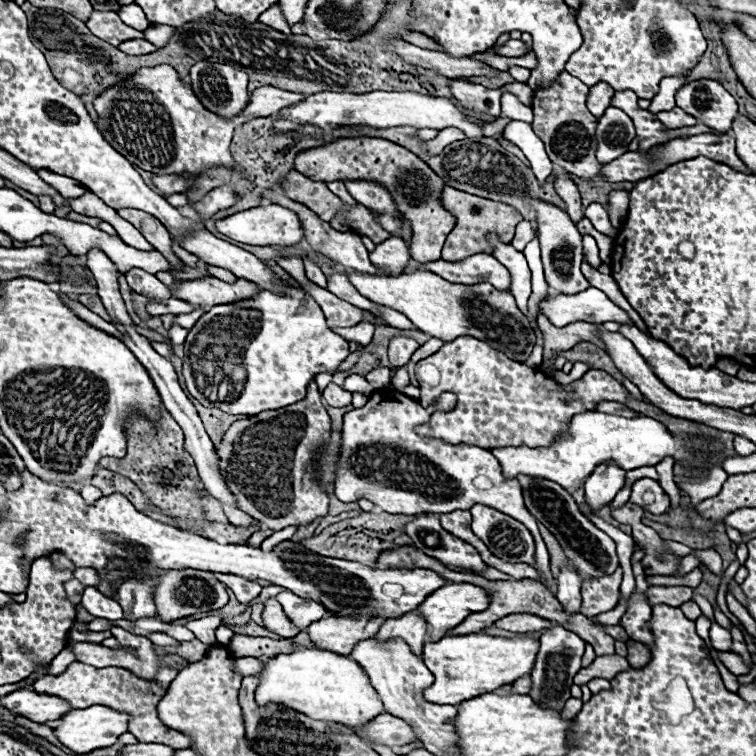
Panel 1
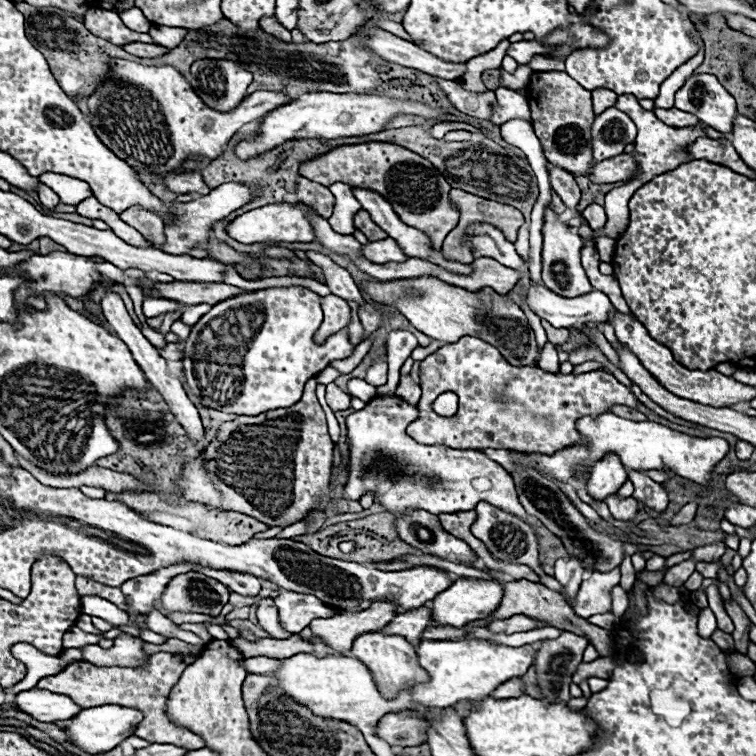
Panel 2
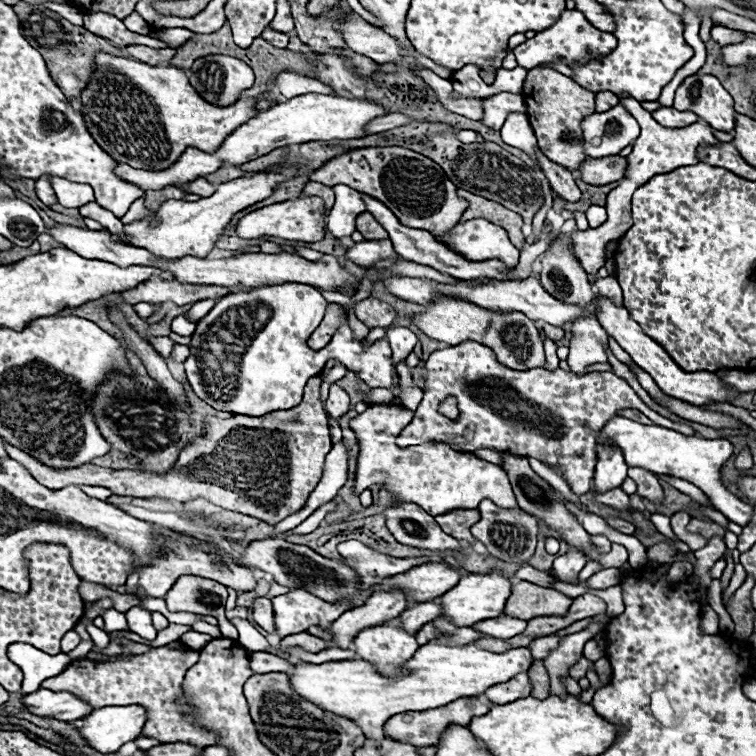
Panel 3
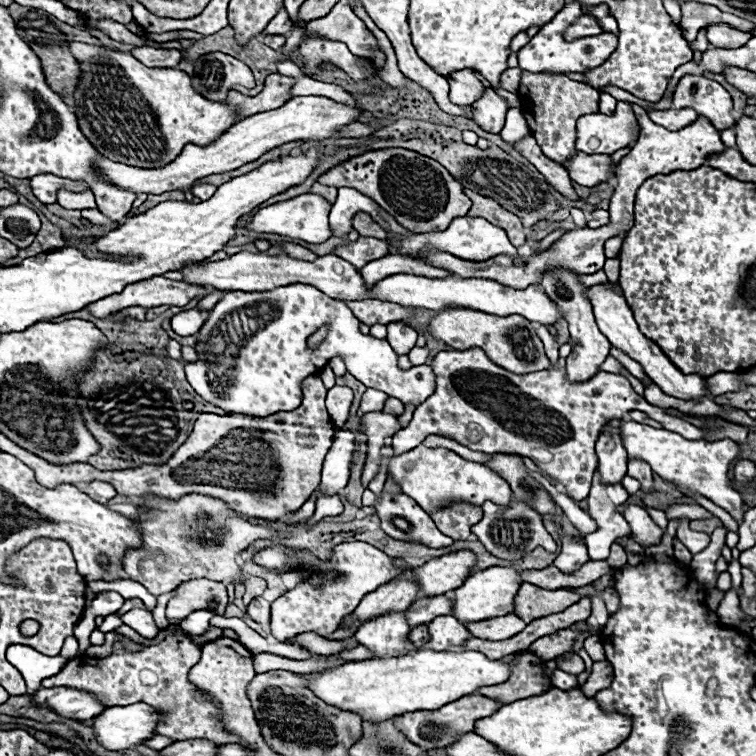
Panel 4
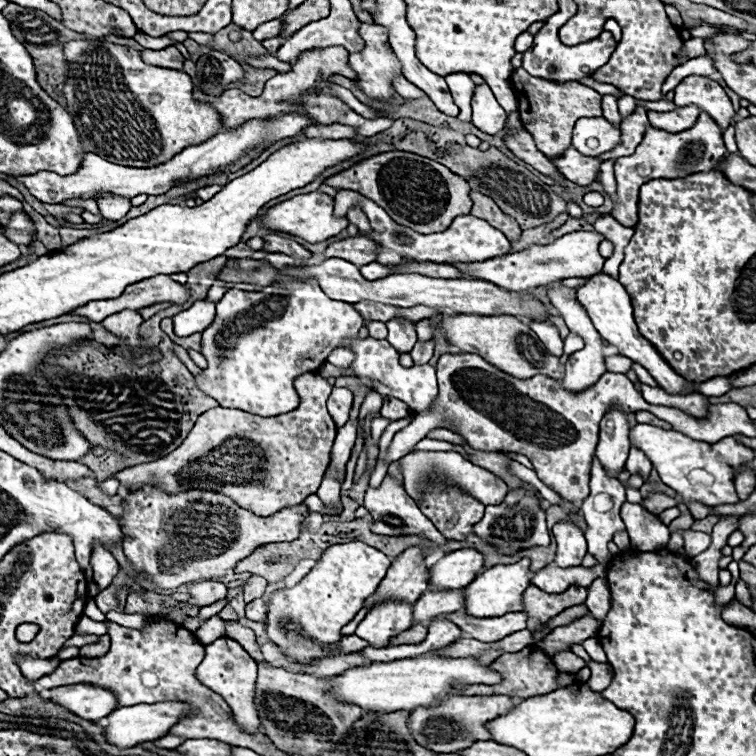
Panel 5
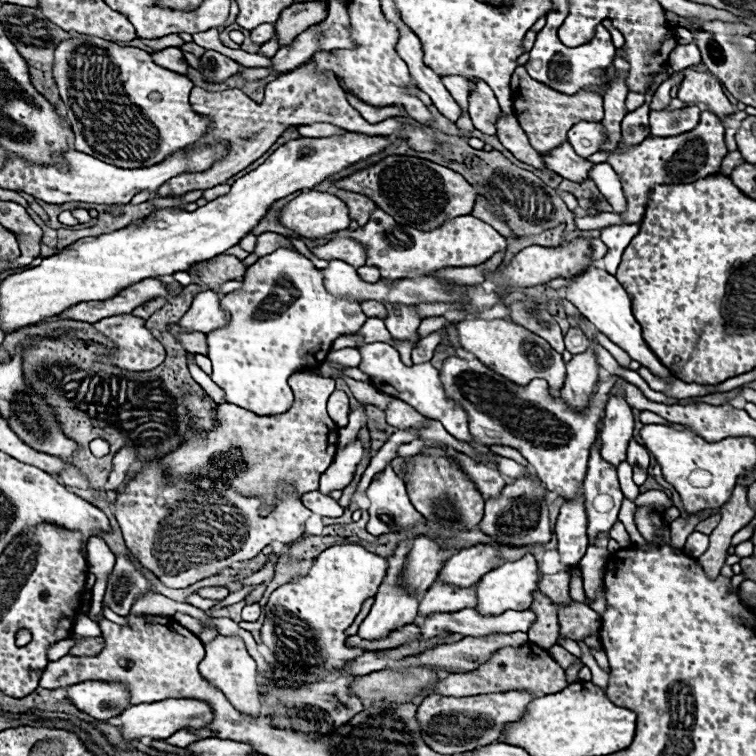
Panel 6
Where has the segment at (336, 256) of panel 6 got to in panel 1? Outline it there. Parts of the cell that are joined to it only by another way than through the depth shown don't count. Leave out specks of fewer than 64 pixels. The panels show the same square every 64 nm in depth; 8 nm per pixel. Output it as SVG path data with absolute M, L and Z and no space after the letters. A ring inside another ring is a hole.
M392 236L392 238L376 244L376 250L370 252L370 260L378 268L388 268L390 274L400 274L408 266L410 252L402 238Z

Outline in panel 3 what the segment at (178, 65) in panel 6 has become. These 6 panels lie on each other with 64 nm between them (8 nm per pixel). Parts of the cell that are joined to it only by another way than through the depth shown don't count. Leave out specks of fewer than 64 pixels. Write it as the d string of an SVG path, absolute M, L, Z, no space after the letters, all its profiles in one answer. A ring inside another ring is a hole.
M126 46L126 52L146 64L168 64L168 60L174 56L174 48L148 48L148 46Z

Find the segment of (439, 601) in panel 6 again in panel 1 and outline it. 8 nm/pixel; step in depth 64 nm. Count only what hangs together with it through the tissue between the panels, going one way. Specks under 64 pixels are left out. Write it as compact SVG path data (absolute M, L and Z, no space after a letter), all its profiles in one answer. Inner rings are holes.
M408 612L400 618L386 620L380 626L380 630L376 634L376 640L386 642L386 640L394 640L394 638L402 638L410 646L412 654L422 658L422 646L426 642L426 624L424 624L424 620L420 620L420 616L416 616L414 612Z

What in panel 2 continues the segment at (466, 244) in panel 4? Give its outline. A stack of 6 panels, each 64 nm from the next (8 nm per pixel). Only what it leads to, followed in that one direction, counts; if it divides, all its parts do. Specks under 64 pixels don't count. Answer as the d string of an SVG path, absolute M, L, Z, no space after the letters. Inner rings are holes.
M474 224L468 230L468 234L474 248L474 256L492 256L494 260L498 260L500 264L512 270L518 270L522 274L528 272L526 262L518 256L514 244L504 240L504 234L498 228L490 224Z

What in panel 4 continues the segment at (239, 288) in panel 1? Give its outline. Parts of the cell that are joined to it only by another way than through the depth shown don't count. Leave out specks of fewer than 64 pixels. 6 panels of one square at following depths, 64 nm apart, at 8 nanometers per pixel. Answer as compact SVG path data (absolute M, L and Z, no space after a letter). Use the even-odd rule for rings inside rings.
M154 276L154 278L144 280L140 284L130 284L128 288L124 288L124 292L120 292L116 296L108 296L104 300L92 302L88 306L88 310L96 318L104 318L108 314L114 314L114 312L118 312L122 308L130 308L130 306L144 306L144 308L162 306L162 304L186 306L192 298L208 296L214 290L216 288L192 286L186 282L168 280L164 276Z

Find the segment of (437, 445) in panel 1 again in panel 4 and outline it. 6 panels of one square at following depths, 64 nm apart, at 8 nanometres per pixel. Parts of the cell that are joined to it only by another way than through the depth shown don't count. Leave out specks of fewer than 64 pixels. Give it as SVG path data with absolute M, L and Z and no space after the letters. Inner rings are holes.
M382 410L376 412L366 412L360 420L360 432L366 434L366 444L368 444L368 454L362 470L362 486L368 486L370 480L376 478L376 474L382 468L382 448L384 440L388 436L394 436L400 430L400 420L394 414L386 414ZM416 446L404 454L392 454L386 466L388 476L400 486L400 490L416 500L426 512L438 512L452 502L468 502L480 506L484 500L490 500L498 506L508 506L512 500L512 490L508 482L480 462L470 462L446 448L426 448Z

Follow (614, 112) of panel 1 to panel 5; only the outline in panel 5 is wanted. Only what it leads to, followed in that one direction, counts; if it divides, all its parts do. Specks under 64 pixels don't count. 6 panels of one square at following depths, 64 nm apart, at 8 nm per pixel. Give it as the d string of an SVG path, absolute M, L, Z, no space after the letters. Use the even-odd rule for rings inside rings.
M622 96L618 100L618 112L622 118L628 118L634 112L634 108L636 108L636 98L632 98L632 96ZM604 116L580 118L574 126L572 146L586 156L600 156L622 144L622 130Z

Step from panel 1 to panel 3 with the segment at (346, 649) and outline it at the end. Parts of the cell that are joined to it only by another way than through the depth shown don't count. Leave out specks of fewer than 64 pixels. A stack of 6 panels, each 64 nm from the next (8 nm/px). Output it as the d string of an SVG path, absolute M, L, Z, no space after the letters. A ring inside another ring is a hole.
M376 592L376 596L370 596L364 602L364 606L346 610L340 618L336 618L326 628L326 632L332 634L334 646L346 650L360 630L372 628L376 624L384 624L400 616L400 612L404 610L406 610L406 604L400 592Z

